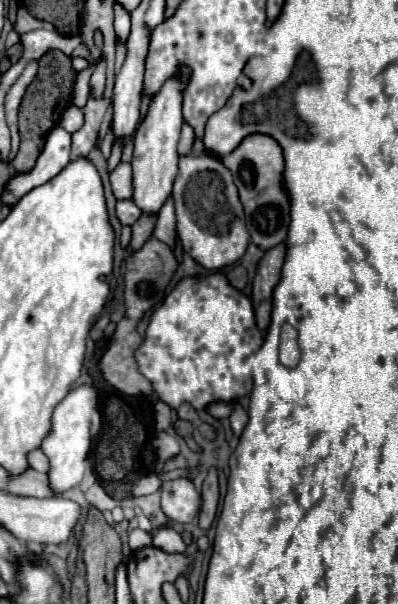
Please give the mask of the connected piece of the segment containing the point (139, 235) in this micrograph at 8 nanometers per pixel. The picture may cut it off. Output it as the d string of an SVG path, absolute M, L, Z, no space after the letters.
M142 214L138 218L138 222L132 224L132 240L130 240L132 250L138 250L138 246L142 246L146 242L146 238L150 238L150 234L156 226L156 218L158 218L158 214Z

